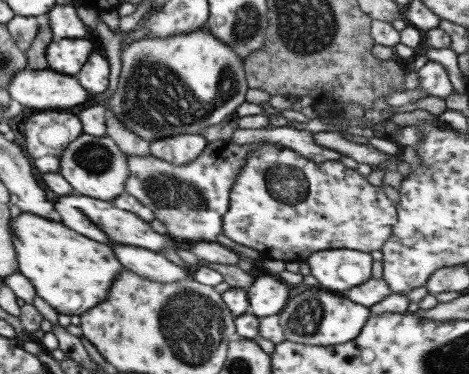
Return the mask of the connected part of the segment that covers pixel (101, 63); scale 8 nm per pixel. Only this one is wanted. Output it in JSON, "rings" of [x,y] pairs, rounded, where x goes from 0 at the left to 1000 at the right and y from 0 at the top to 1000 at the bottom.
{"rings":[[[203,131],[190,142],[186,166],[168,187],[168,198],[160,198],[160,209],[186,246],[217,249],[228,235],[232,195],[235,182],[220,139]]]}

